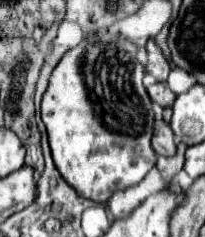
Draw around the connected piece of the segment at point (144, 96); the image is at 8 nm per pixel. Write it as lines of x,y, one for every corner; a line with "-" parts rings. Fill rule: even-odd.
118,32
86,36
76,48
68,50
54,68
50,86
42,98
42,122
48,130
58,172
82,198
106,204
112,194
136,186
154,168
156,154
150,146
154,112
142,78
144,66
136,60
136,46
126,42

